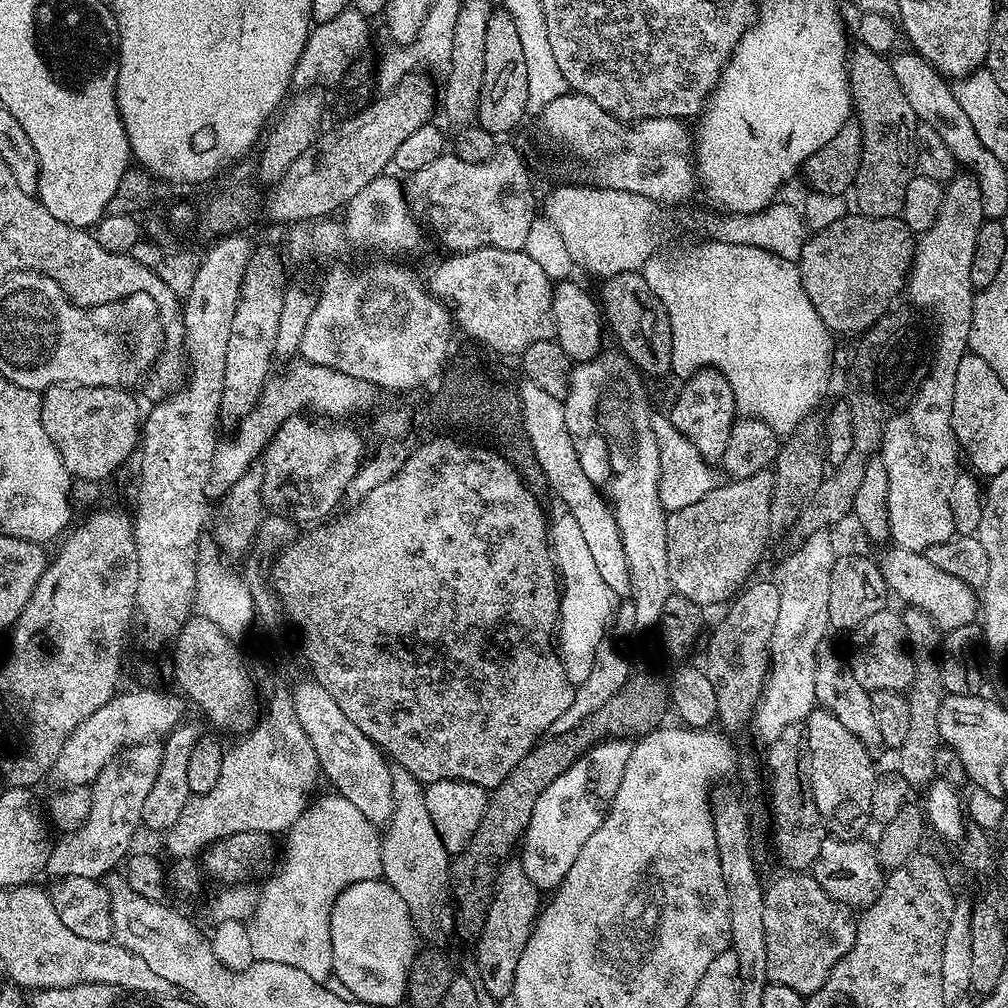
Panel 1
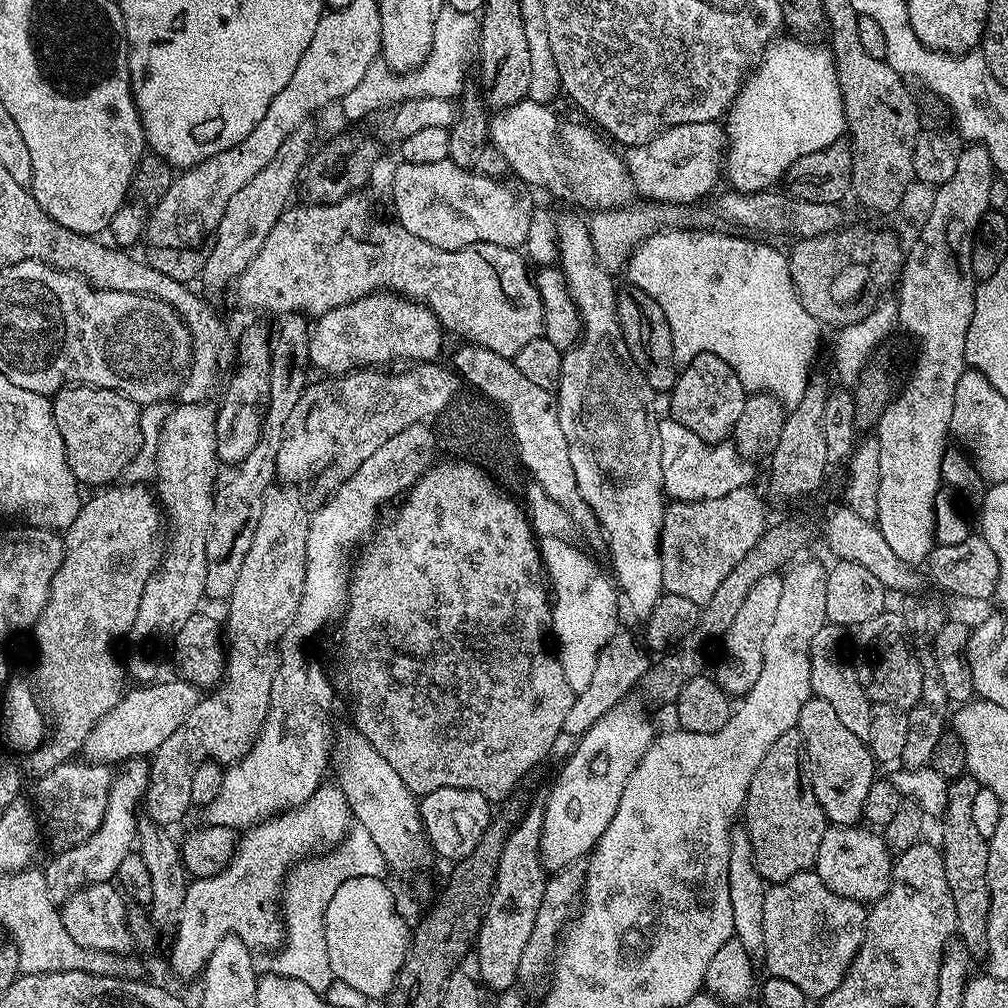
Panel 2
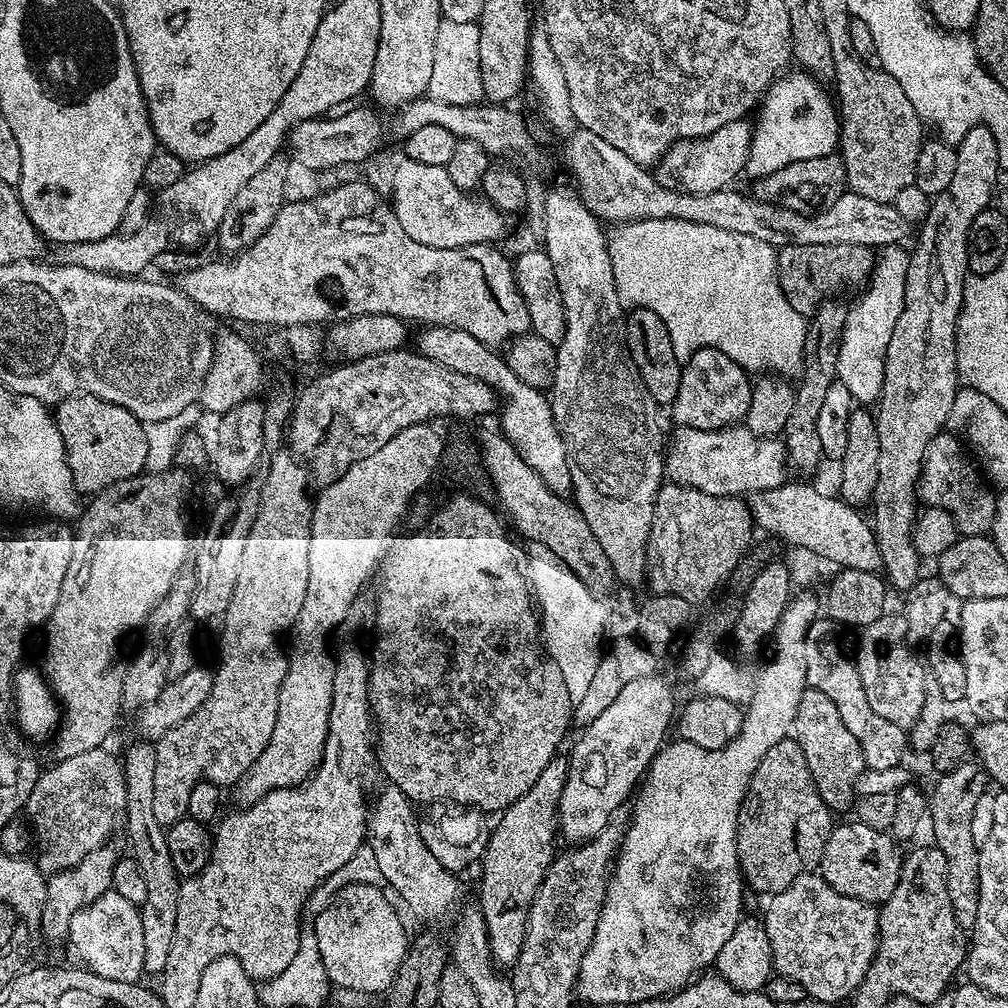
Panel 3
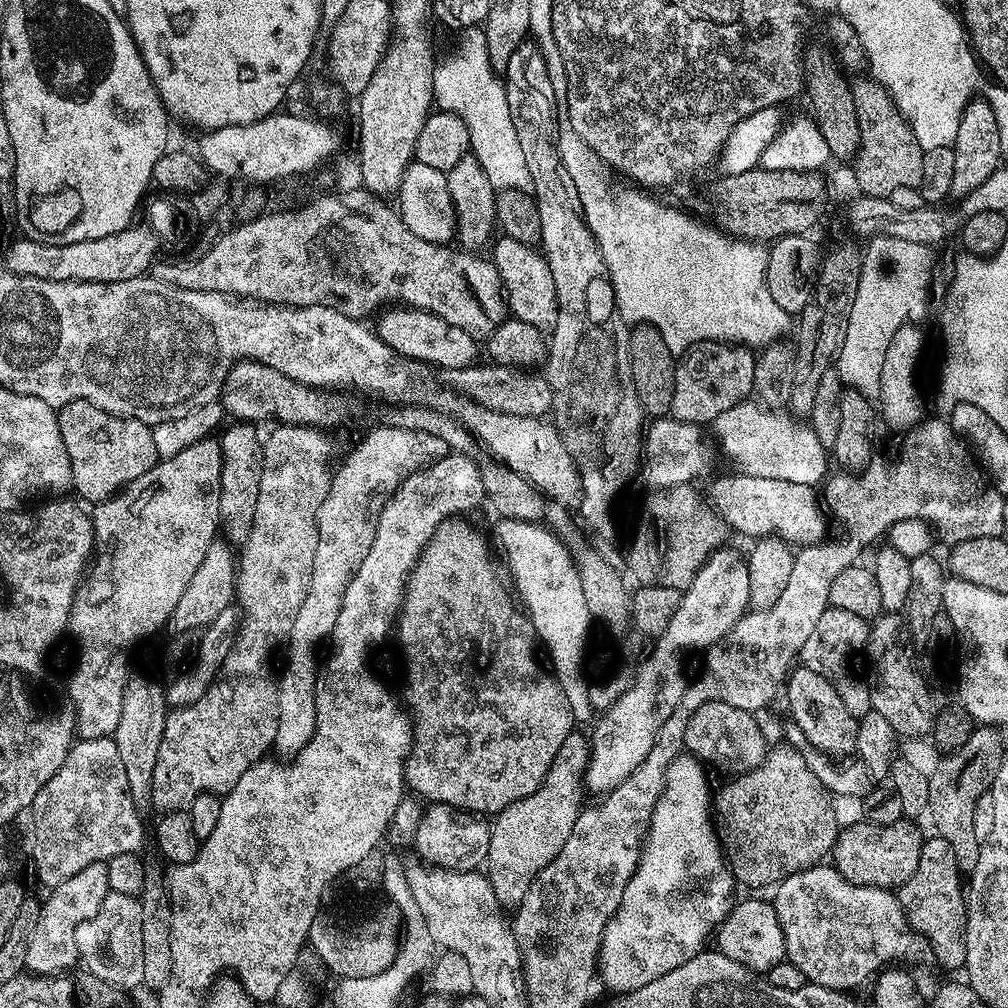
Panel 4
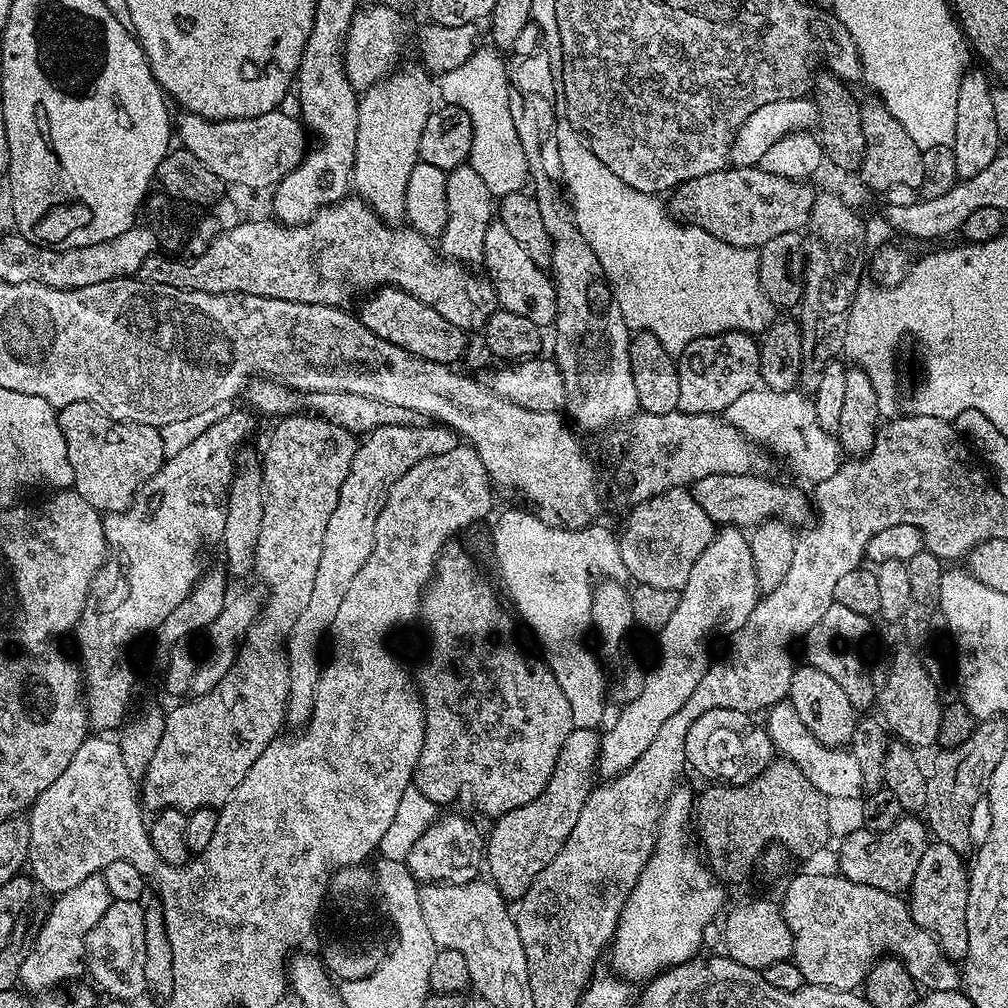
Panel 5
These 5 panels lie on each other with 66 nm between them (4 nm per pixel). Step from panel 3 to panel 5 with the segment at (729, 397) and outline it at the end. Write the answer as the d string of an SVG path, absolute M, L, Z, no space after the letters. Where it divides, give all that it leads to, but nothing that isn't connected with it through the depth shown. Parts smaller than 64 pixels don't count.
M720 332L717 336L703 336L694 342L690 342L686 346L686 350L679 353L676 360L676 369L678 370L678 409L690 416L715 416L723 414L726 406L730 406L730 402L735 402L738 398L742 398L742 394L746 394L750 389L757 387L761 383L760 379L760 345L755 335L747 332Z

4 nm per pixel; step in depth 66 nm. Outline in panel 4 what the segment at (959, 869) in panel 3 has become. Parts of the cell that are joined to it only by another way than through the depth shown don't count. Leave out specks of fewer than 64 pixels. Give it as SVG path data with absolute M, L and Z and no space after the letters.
M996 726L973 727L966 746L949 752L928 777L930 798L928 812L932 816L935 835L941 836L954 850L956 865L961 873L971 874L978 866L978 854L982 841L974 834L974 810L978 810L978 798L989 795L994 778L1005 759L1004 746L1000 742L1001 729Z

